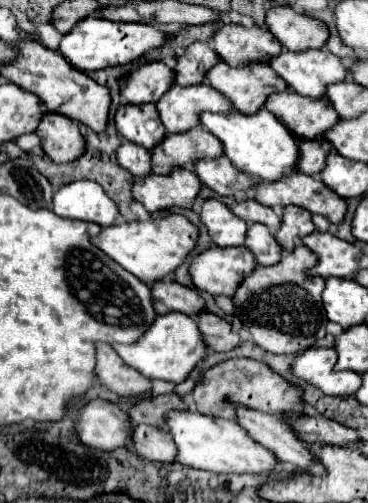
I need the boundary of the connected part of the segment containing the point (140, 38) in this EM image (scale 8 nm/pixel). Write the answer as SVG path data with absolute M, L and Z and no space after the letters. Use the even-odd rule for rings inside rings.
M88 16L80 20L68 34L60 40L60 54L78 70L90 72L118 64L130 64L132 60L146 54L150 48L160 48L166 42L168 34L154 30L148 24L126 24L126 22L108 22L98 16Z

